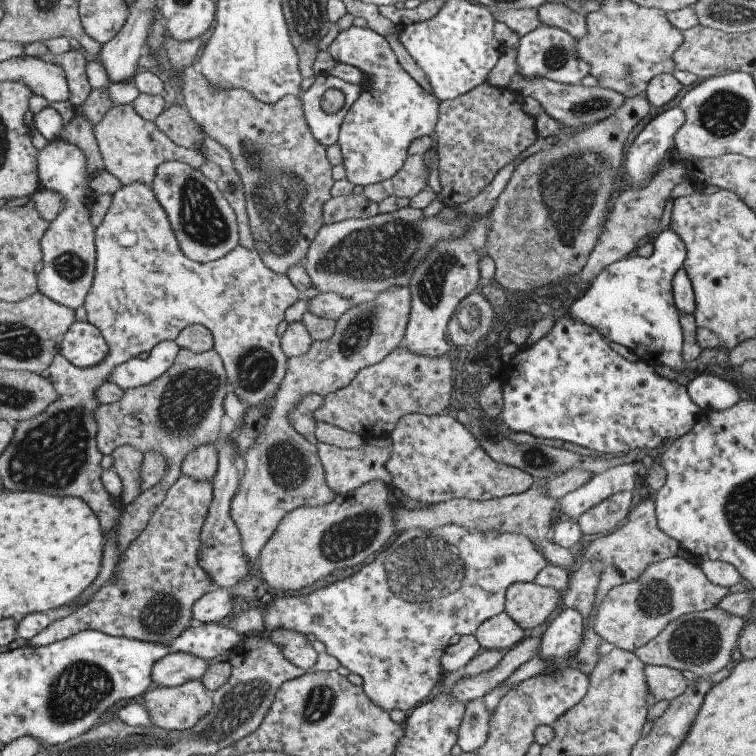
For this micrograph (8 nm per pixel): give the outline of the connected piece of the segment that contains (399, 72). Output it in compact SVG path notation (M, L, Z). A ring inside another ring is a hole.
M351 25L339 31L326 51L333 60L354 66L361 72L365 94L345 113L336 144L339 144L344 178L353 186L366 187L391 178L402 167L406 149L416 138L434 131L438 104L400 67L390 44L376 32Z

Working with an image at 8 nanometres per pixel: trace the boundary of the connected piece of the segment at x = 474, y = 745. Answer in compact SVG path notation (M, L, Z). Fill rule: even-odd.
M482 699L465 703L464 713L456 730L456 743L463 753L475 753L483 746L489 730L489 714Z

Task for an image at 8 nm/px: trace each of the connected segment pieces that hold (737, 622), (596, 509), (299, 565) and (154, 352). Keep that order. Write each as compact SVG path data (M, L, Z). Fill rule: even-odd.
M719 606L695 611L672 620L647 644L634 650L633 654L643 665L668 666L675 670L691 672L699 678L708 678L729 664L730 654L736 647L743 621L721 610Z
M631 491L615 493L578 516L581 534L607 534L621 525L631 508Z
M372 480L351 492L339 493L326 505L293 509L261 547L256 574L272 593L297 594L335 570L365 563L395 532L390 505L387 486Z
M161 341L155 344L155 346L148 352L147 358L133 357L128 361L121 363L111 371L110 378L107 381L115 383L119 388L132 389L133 387L140 387L149 384L152 380L155 380L158 376L161 376L171 364L173 364L175 355L179 350L175 341Z

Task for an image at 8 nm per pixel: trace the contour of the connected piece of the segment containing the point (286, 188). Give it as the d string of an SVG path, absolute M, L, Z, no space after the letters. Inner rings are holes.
M192 65L182 68L180 86L183 107L190 118L231 157L246 200L253 249L263 264L279 274L285 274L293 265L303 264L314 232L323 225L320 210L330 197L334 180L332 166L325 157L326 147L311 136L299 98L287 95L269 104L255 100L243 89L215 93L214 87ZM249 158L252 164L247 162Z

